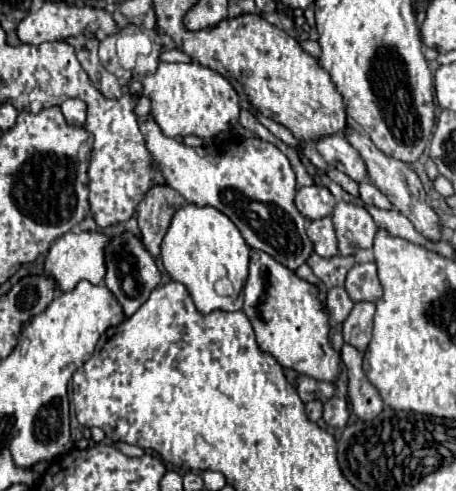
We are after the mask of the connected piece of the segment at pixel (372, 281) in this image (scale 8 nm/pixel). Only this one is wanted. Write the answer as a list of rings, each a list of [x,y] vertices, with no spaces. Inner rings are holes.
[[[357,263],[347,273],[345,289],[353,301],[377,301],[381,297],[381,281],[375,263]]]

